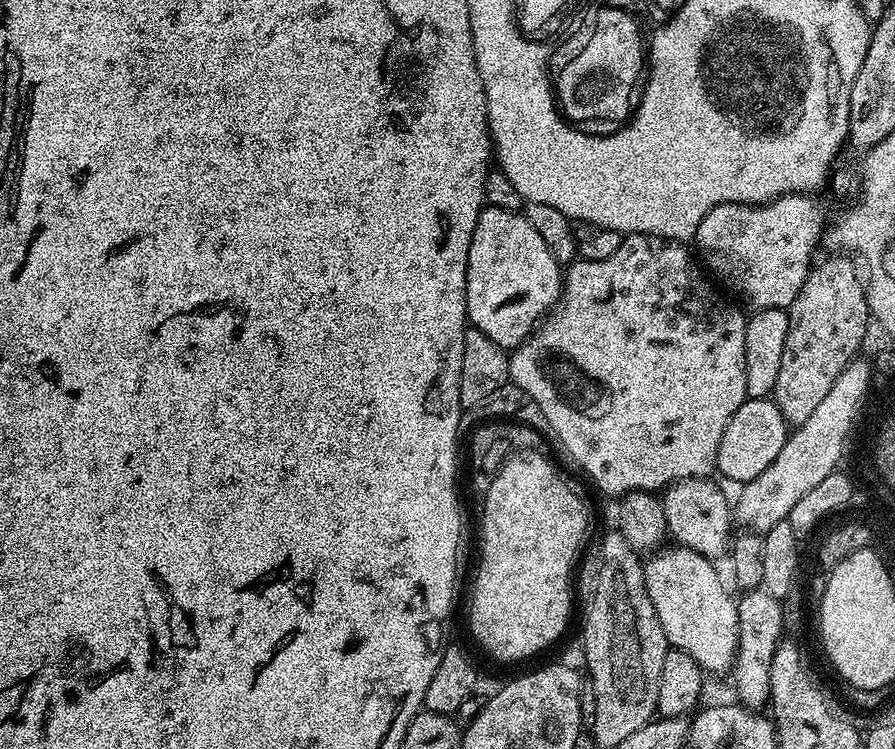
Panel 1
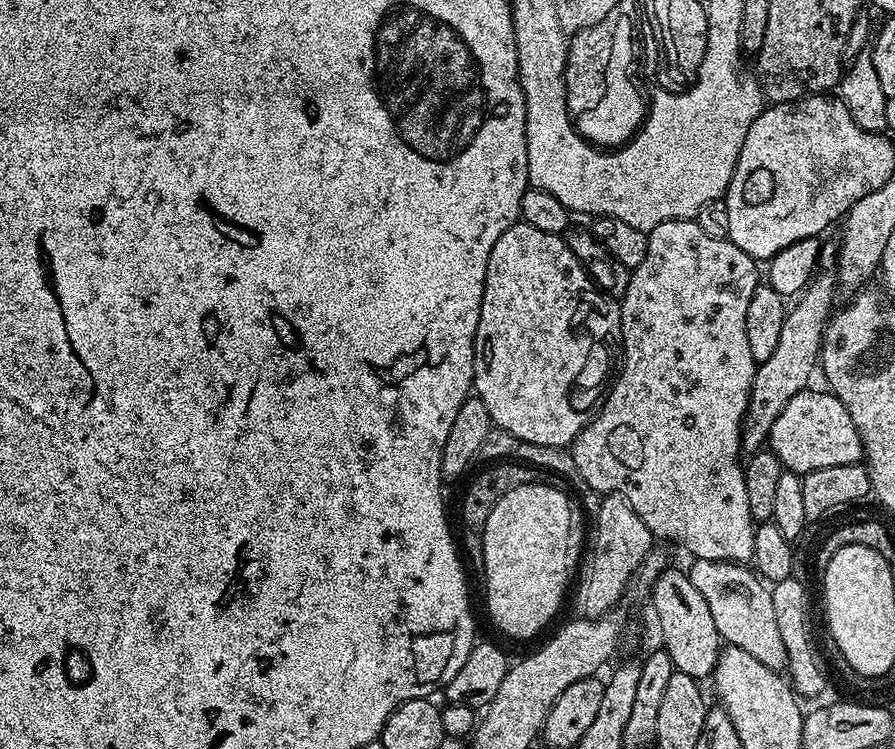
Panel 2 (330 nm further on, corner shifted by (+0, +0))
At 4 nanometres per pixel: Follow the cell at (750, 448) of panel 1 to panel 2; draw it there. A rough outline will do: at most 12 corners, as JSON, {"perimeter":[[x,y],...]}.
{"perimeter":[[831,391],[794,394],[767,447],[787,471],[861,463]]}

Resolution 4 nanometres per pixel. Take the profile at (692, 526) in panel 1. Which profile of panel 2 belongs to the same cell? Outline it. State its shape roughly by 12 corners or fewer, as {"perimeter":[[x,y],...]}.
{"perimeter":[[693,559],[687,576],[721,641],[788,662],[769,585],[751,567]]}

